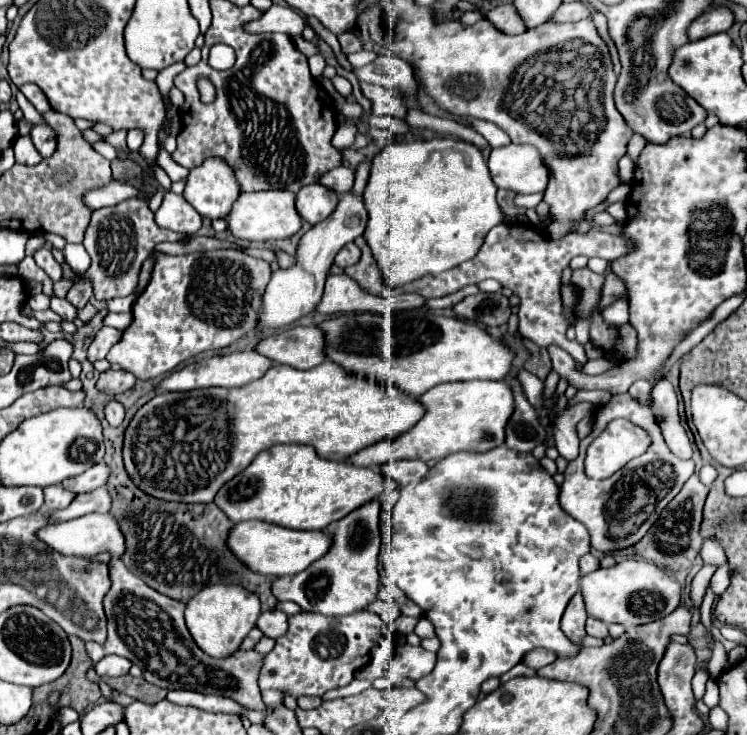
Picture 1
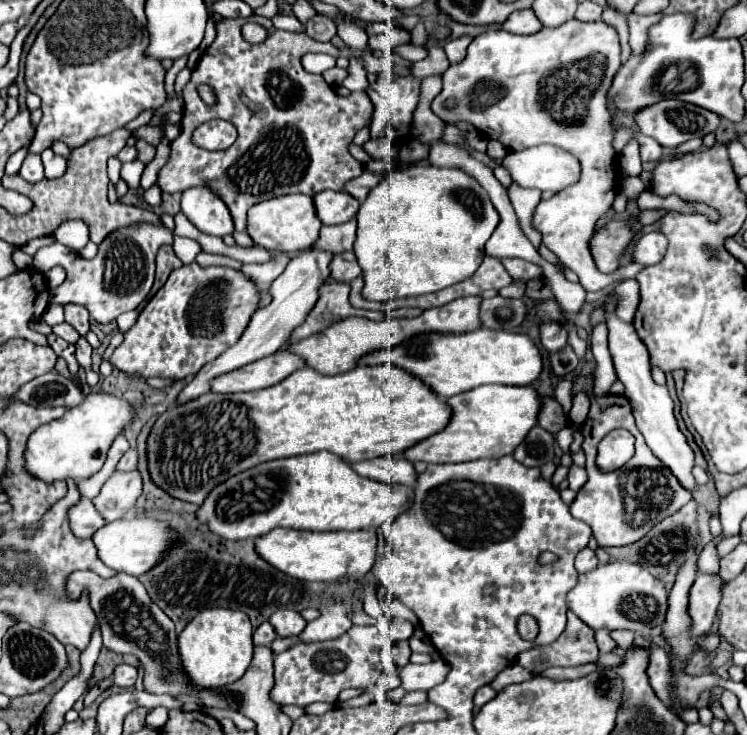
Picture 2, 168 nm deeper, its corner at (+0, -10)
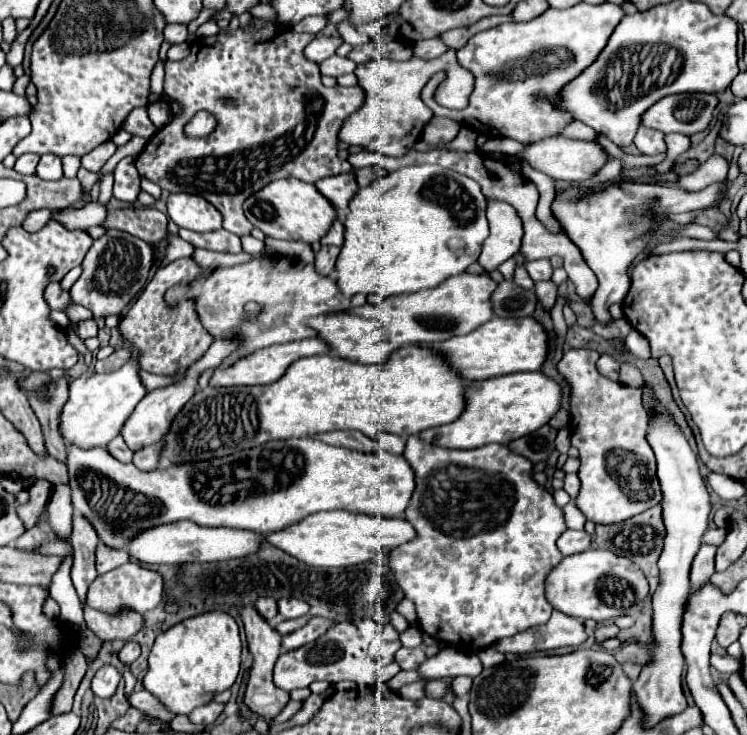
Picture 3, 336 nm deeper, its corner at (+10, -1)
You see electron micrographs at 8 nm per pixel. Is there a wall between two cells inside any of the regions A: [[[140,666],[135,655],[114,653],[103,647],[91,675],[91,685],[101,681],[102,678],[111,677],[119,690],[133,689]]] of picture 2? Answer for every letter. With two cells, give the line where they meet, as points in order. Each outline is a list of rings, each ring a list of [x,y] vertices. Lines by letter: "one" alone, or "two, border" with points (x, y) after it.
A: two, border (137, 667), (130, 663), (119, 663), (113, 669), (111, 677)

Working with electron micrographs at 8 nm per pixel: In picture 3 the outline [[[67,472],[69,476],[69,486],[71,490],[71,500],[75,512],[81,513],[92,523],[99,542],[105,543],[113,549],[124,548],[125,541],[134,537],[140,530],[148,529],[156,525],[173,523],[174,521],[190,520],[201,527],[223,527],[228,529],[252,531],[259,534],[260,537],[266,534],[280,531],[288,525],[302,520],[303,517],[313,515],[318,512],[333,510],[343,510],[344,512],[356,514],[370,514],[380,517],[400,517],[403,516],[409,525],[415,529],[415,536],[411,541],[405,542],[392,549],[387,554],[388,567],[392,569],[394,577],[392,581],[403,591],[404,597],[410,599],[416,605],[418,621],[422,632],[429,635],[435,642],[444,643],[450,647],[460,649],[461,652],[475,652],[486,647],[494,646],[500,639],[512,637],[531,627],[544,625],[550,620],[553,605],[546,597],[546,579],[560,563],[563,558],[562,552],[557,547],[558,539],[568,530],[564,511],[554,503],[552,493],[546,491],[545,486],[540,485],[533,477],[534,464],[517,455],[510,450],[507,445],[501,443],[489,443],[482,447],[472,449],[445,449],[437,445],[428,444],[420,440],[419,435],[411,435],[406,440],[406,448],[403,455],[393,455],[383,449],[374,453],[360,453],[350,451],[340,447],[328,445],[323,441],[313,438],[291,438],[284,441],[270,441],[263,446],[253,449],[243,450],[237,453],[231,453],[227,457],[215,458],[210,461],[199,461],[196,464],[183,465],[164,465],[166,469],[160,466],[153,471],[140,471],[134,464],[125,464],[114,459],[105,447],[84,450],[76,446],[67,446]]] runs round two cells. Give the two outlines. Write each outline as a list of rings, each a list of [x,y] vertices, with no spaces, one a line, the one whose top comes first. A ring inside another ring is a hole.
[[[411,435],[406,440],[406,448],[403,457],[412,467],[415,476],[415,489],[410,498],[409,505],[404,510],[404,520],[408,521],[415,529],[415,536],[411,541],[405,542],[392,549],[387,554],[388,567],[392,569],[394,577],[392,581],[403,591],[404,597],[410,599],[416,605],[418,621],[422,632],[429,635],[435,642],[444,643],[450,647],[460,649],[461,652],[475,652],[486,647],[494,646],[500,639],[512,637],[531,627],[544,625],[550,620],[553,605],[546,597],[546,579],[563,558],[562,552],[557,547],[558,539],[568,530],[564,511],[554,503],[552,493],[546,491],[545,486],[540,485],[533,477],[534,464],[517,455],[507,445],[501,443],[489,443],[482,447],[472,449],[445,449],[437,445],[428,444],[420,440],[419,435]]]
[[[315,437],[270,441],[227,457],[196,464],[166,464],[166,469],[160,466],[148,472],[140,471],[134,464],[117,461],[105,447],[84,450],[67,446],[66,465],[75,512],[87,517],[96,529],[99,542],[113,549],[124,548],[125,541],[140,530],[174,521],[190,520],[201,527],[252,531],[263,537],[318,512],[343,510],[388,518],[400,517],[404,516],[415,489],[414,471],[403,455],[393,455],[383,449],[374,453],[350,451],[328,445]]]

